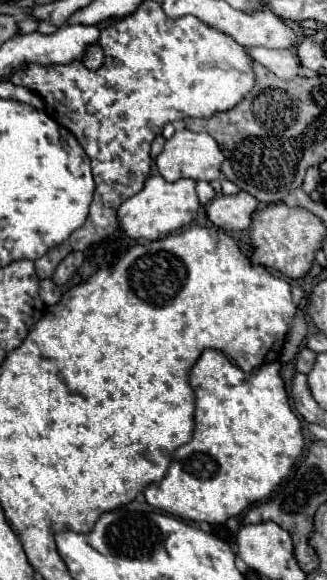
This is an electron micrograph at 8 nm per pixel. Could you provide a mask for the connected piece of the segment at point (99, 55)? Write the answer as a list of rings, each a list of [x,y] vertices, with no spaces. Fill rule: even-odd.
[[[91,44],[87,50],[85,50],[85,56],[81,60],[89,70],[97,70],[101,64],[103,64],[103,48],[99,44]]]

